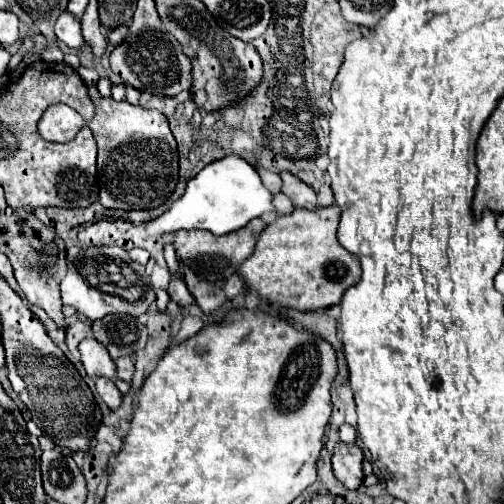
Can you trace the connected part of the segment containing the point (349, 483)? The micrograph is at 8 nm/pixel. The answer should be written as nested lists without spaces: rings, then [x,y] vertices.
[[[338,443],[332,455],[332,467],[334,467],[334,475],[338,477],[338,481],[354,491],[364,483],[364,473],[362,473],[362,449],[358,445],[346,445],[346,443]]]

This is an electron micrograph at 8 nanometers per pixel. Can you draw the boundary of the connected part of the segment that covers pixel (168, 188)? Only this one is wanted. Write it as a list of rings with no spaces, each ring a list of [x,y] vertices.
[[[90,85],[90,99],[96,107],[94,119],[88,123],[98,143],[98,179],[100,179],[100,203],[108,209],[154,209],[162,205],[178,183],[178,151],[174,135],[168,127],[168,119],[156,109],[144,109],[130,105],[128,101],[114,101],[102,97],[96,85]]]

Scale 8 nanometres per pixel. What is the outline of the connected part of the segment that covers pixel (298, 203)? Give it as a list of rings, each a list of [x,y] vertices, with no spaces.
[[[280,173],[280,177],[282,177],[282,193],[292,199],[294,207],[314,209],[318,205],[316,191],[312,187],[308,187],[304,181],[294,177],[292,173]]]

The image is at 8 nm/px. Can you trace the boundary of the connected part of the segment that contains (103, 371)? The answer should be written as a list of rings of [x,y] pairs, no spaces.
[[[86,337],[80,343],[80,353],[82,353],[82,363],[84,369],[90,377],[114,377],[116,375],[116,365],[104,345],[100,345],[94,337]]]

